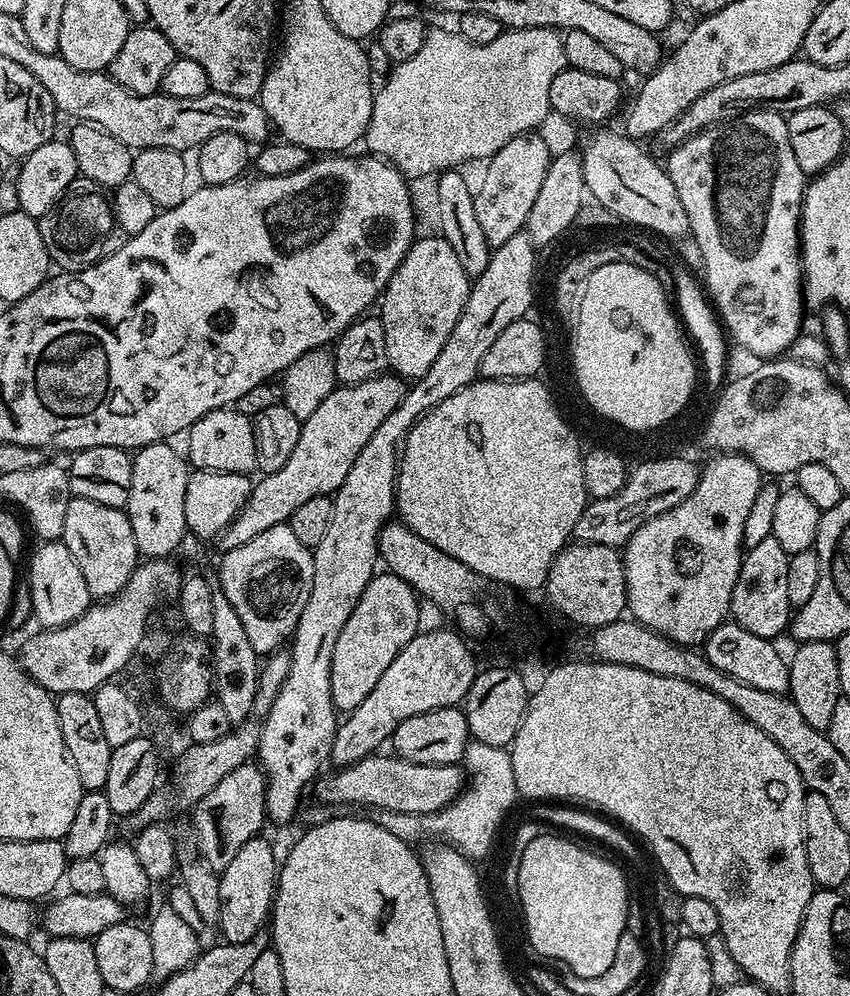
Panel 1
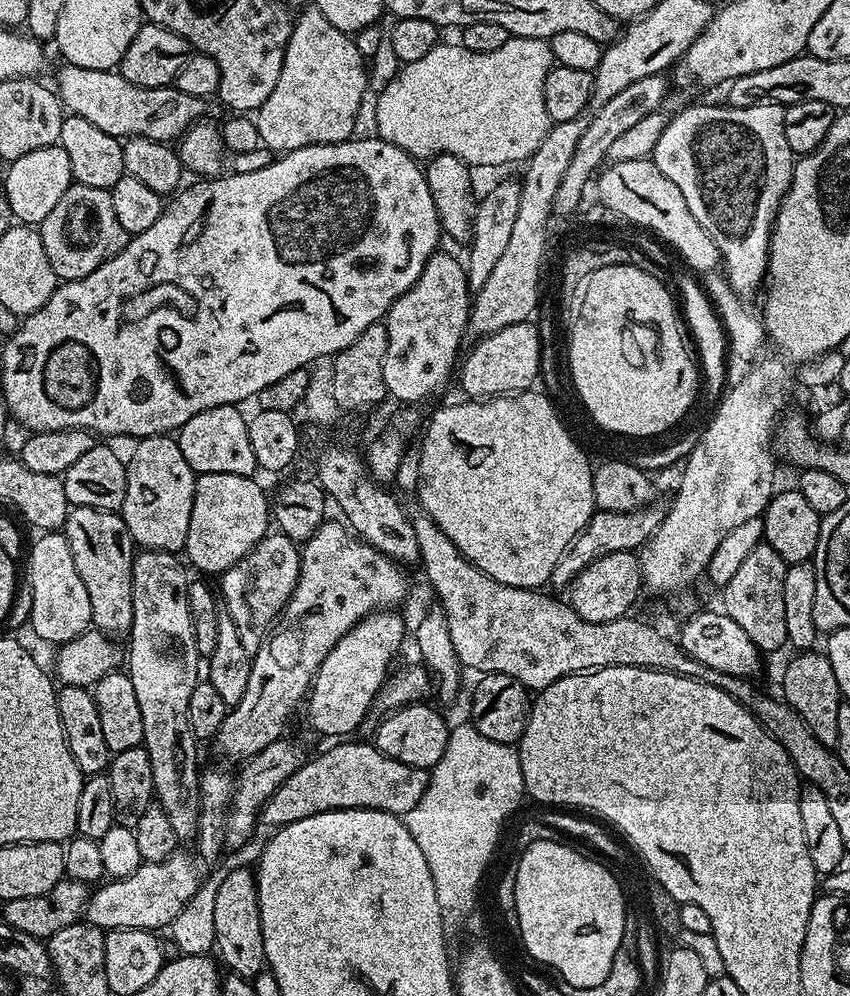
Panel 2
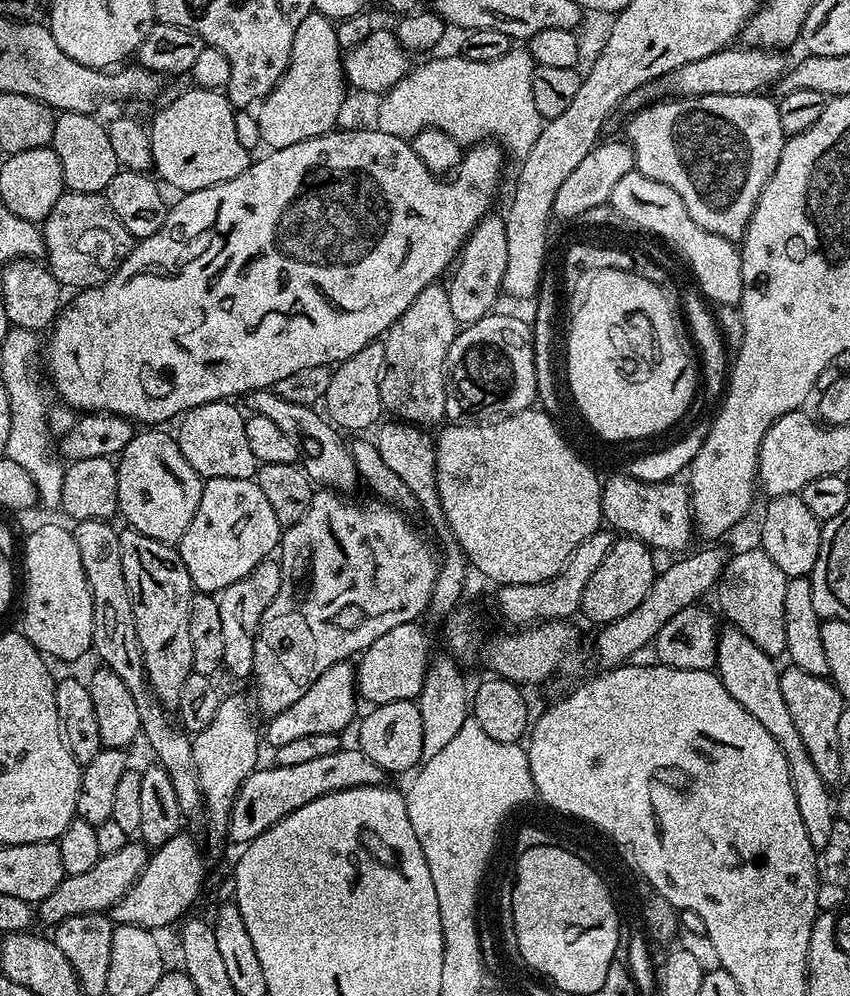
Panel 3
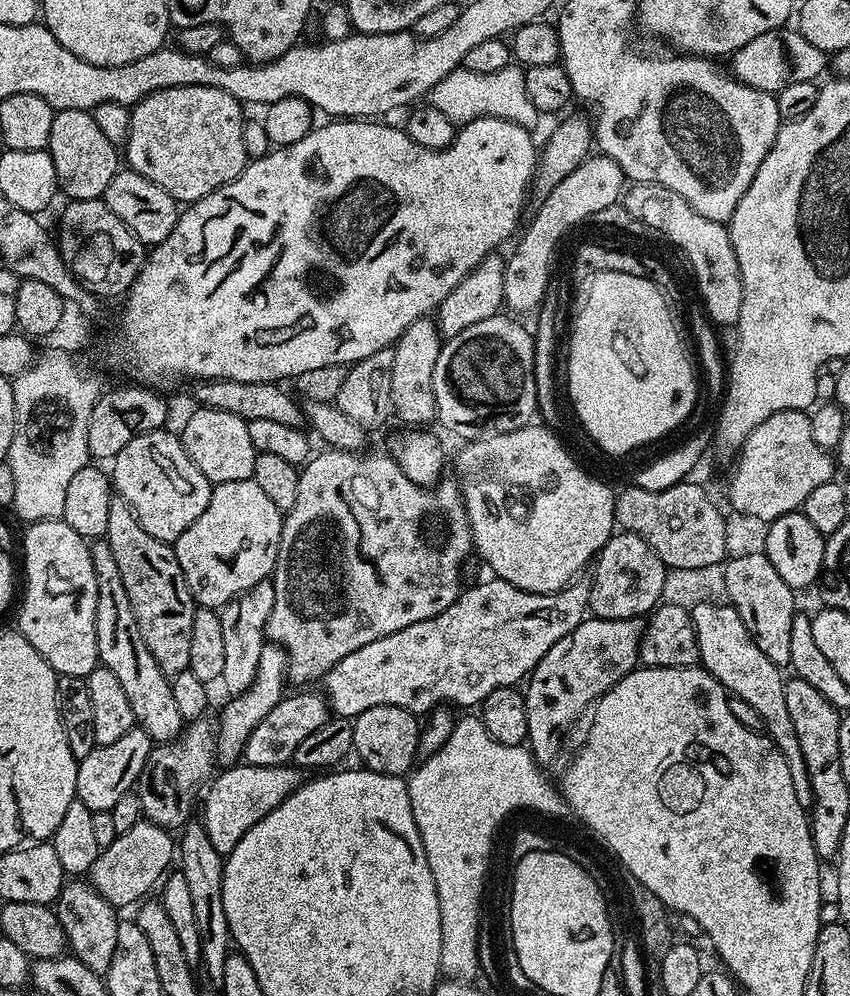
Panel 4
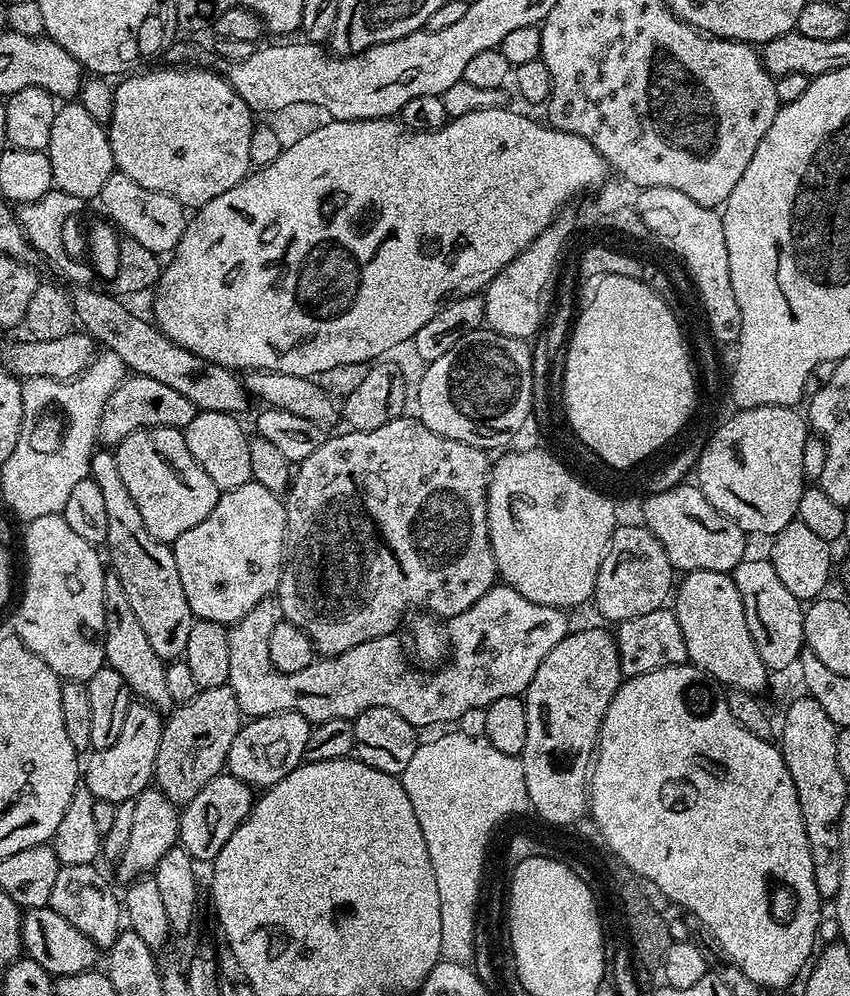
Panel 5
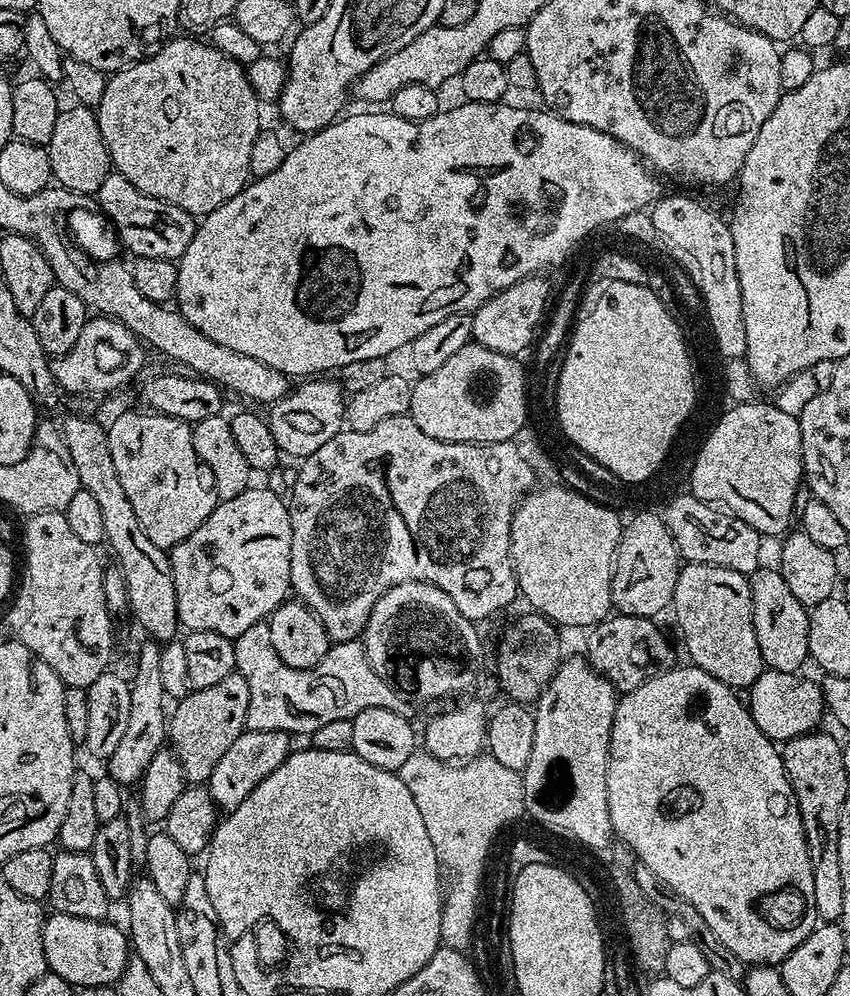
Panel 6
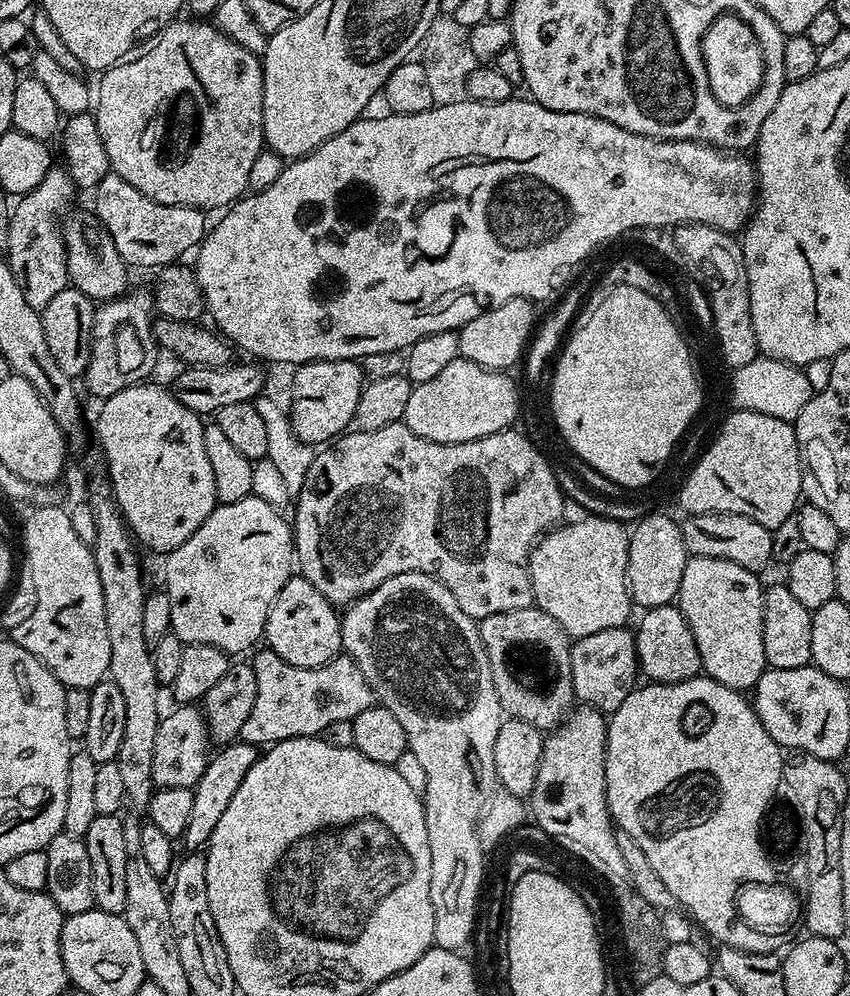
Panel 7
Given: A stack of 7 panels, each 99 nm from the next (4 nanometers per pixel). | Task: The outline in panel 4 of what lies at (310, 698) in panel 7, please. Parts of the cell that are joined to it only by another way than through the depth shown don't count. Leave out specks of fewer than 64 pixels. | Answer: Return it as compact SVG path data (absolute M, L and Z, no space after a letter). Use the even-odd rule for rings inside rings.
M499 578L487 579L473 588L465 587L442 614L346 654L343 665L322 678L322 692L331 711L354 718L370 706L398 706L428 714L441 707L440 700L464 708L460 710L475 709L494 690L519 685L546 650L589 615L591 579L577 578L568 587L546 594L527 592ZM271 579L258 582L219 609L225 648L224 668L219 683L224 684L229 697L242 694L242 690L246 690L254 682L254 672L258 670L258 654L262 654L262 646L266 642L270 610L274 610L274 586Z

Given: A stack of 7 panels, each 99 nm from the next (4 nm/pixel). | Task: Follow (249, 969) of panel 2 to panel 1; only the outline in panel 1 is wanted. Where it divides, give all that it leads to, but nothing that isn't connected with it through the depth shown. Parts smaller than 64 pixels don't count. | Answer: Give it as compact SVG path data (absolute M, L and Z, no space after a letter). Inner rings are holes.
M264 838L251 840L241 846L238 854L234 854L230 866L222 869L219 878L222 914L218 931L224 935L221 937L227 943L241 944L254 938L254 934L258 934L258 930L265 927L269 919L278 879L278 856L276 860Z

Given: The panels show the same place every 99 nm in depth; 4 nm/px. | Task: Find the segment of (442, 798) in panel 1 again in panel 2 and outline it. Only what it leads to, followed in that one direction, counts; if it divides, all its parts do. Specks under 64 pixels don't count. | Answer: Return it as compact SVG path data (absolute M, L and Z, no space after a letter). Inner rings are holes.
M336 742L333 748L325 750L321 756L313 755L304 761L302 767L274 790L262 809L263 823L268 824L272 830L285 828L290 822L298 822L302 818L310 818L310 814L322 814L331 808L373 808L383 812L393 812L398 817L410 811L420 801L428 785L429 773L422 768L406 766L406 762L398 762L382 750L376 748L375 743L348 744L352 742Z

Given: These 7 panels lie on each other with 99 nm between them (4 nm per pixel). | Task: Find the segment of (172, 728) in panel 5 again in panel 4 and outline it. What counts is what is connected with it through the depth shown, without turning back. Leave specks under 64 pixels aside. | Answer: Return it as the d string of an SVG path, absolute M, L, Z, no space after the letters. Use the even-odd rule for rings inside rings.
M203 716L191 721L176 740L169 744L156 744L146 758L146 766L136 782L135 793L140 799L143 819L169 830L183 829L191 819L191 810L203 786L215 773L217 763L215 723Z

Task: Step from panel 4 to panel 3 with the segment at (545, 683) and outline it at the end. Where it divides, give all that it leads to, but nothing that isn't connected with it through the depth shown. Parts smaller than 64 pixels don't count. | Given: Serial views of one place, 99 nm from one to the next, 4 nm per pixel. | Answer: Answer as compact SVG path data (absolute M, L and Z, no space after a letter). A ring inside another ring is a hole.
M704 546L704 547L708 547L708 548L702 549L701 552L694 553L693 556L685 555L683 558L680 558L680 559L685 558L685 560L680 560L677 562L677 564L670 565L669 568L665 570L665 572L663 569L663 571L661 571L659 573L659 575L657 575L656 580L650 586L650 590L646 594L646 598L642 598L642 602L638 602L638 606L634 606L634 610L630 610L630 614L625 614L625 616L623 616L623 618L618 618L614 622L610 622L609 624L603 625L603 627L601 627L599 629L599 631L597 631L600 633L598 633L596 636L596 656L598 659L601 660L602 663L604 663L603 667L605 669L619 668L619 667L629 663L629 661L631 661L633 659L633 657L635 657L635 656L632 656L635 654L635 652L642 651L643 648L647 646L647 644L649 647L649 645L651 645L653 643L653 641L655 641L656 635L658 634L658 630L662 630L662 626L666 622L670 622L670 618L674 618L674 614L678 614L678 610L686 610L686 606L690 606L691 604L695 604L697 602L703 601L703 599L702 599L703 596L706 595L707 592L711 590L711 588L713 591L713 589L715 589L717 587L717 585L719 585L720 576L724 572L724 566L725 566L725 564L728 563L728 561L730 559L729 553L726 554L723 552L722 549L716 548L716 547L720 547L720 546Z

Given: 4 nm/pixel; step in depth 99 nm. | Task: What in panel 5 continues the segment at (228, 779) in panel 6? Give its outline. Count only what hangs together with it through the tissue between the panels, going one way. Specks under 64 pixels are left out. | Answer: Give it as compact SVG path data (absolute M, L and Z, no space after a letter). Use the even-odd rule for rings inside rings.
M279 712L273 716L258 716L241 723L226 763L227 775L251 784L257 789L271 788L286 774L299 768L310 731L310 721L297 712Z

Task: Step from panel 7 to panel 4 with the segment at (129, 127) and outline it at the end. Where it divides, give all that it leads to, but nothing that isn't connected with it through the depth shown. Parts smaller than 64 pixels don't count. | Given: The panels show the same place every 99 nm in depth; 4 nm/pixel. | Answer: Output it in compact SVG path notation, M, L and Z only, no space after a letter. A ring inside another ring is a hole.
M174 86L142 98L131 105L130 111L132 117L128 142L122 148L127 167L133 172L142 174L142 178L150 178L154 186L162 186L162 190L166 190L166 194L170 194L178 202L206 198L206 194L238 178L238 174L242 174L242 170L248 165L246 146L242 146L245 109L239 100L226 94L226 90L210 86Z

